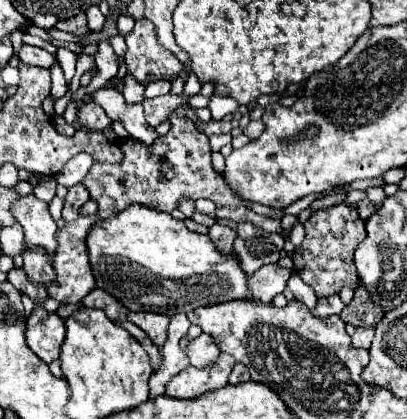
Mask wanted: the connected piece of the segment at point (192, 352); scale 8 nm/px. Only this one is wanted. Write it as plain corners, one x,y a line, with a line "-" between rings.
201,334
199,338
191,340
185,348
185,354
191,362
191,366
207,366
209,362
215,362
215,358
219,356
219,348
215,346
213,338
209,334

